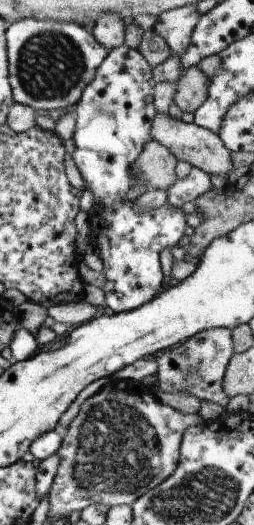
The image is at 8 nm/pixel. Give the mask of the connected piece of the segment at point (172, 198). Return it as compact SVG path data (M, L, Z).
M192 167L183 179L177 179L168 188L166 203L171 207L181 208L184 203L193 202L199 198L199 195L206 194L210 187L210 177Z

